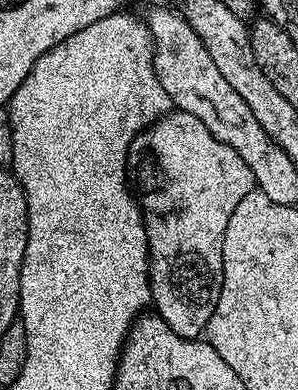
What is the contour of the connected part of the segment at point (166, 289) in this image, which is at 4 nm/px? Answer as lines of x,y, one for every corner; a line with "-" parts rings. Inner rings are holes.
183,111
176,118
168,118
167,122
163,122
159,129
153,132
153,135
147,141
147,150
151,155
148,163
144,163
143,167
144,194
137,201
143,216
143,227
147,237
147,273
151,283
150,301
153,305
155,304
153,306
154,311
169,324
169,328
173,332
177,332
182,338
199,338
206,331
209,320
215,314
217,300
221,292
221,284
223,283
223,241
225,240
225,228
229,228
229,216
233,216
237,204
241,204
241,200
245,200
245,196
249,196
249,192
256,189
255,177
242,154
235,152
229,144
217,140
217,137
209,132
209,128
205,123
189,118

